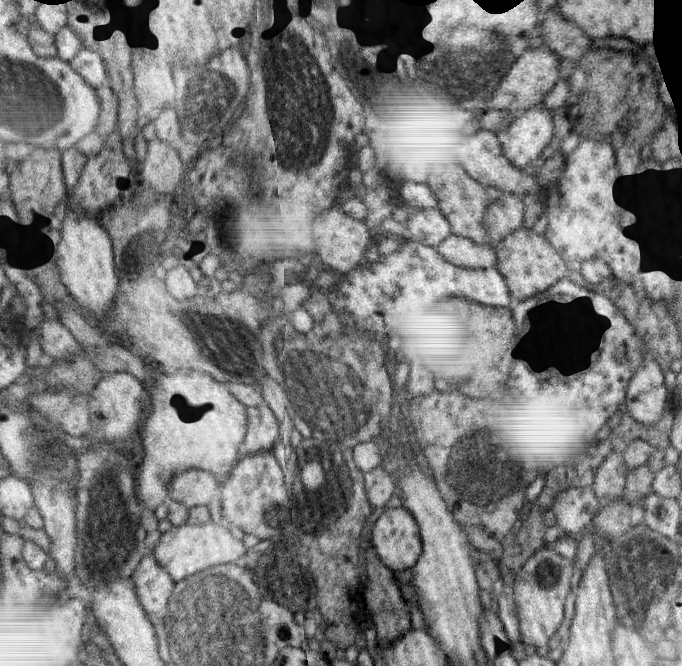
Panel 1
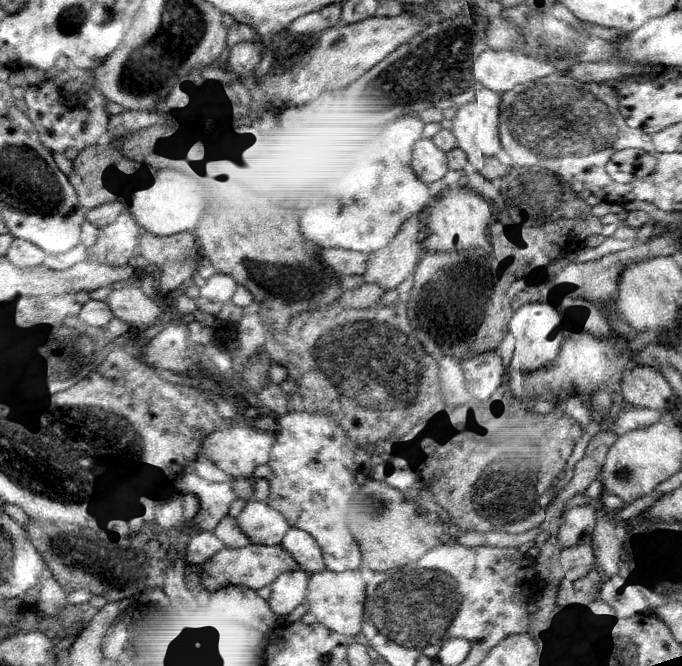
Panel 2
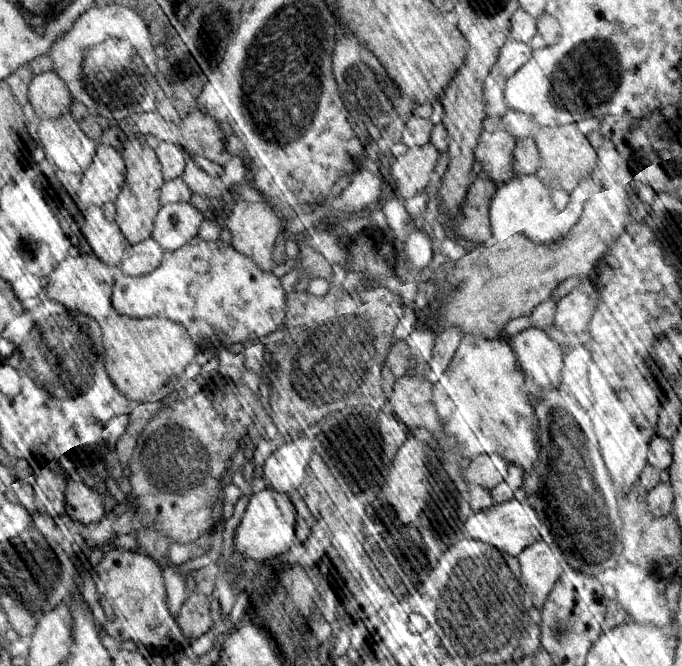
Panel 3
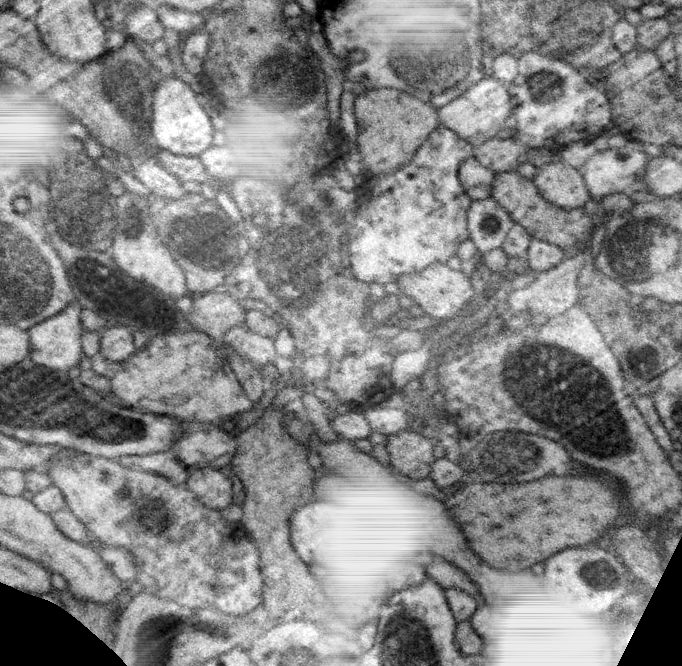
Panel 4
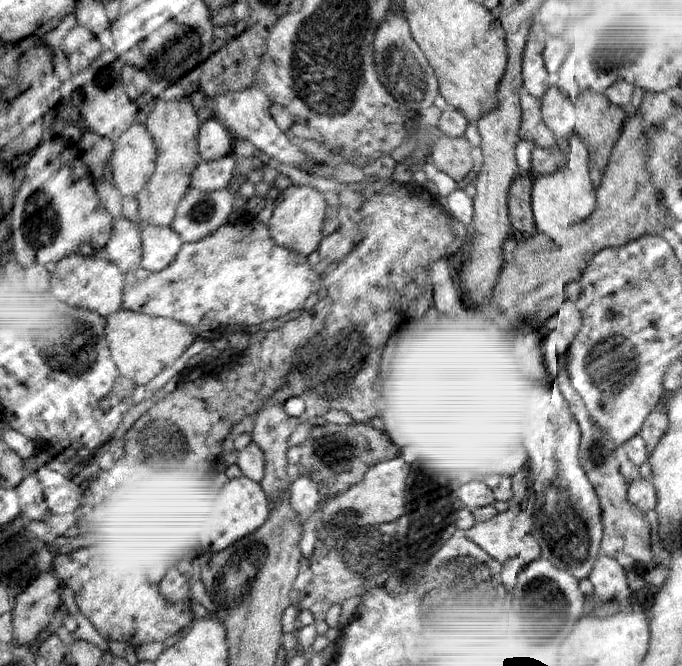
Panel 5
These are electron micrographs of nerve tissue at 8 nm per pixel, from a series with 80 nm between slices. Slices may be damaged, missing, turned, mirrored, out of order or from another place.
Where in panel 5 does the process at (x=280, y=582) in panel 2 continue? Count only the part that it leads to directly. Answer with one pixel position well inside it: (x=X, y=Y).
(x=124, y=250)

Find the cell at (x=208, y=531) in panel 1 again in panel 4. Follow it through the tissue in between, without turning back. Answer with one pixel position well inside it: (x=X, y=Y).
(x=54, y=344)

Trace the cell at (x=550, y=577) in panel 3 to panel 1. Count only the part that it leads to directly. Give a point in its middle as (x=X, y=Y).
(x=153, y=587)

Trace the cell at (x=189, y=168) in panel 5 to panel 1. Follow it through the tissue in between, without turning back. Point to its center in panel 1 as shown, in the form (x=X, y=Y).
(x=460, y=198)

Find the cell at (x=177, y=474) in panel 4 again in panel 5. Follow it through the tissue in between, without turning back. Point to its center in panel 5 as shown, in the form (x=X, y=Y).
(x=627, y=537)

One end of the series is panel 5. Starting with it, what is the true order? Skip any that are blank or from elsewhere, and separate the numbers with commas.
5, 4, 3, 2, 1

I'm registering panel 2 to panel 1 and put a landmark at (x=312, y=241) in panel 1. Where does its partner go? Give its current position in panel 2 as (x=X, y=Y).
(x=222, y=430)

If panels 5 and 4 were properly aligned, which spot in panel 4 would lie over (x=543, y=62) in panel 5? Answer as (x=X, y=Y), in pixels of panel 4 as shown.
(x=453, y=594)

